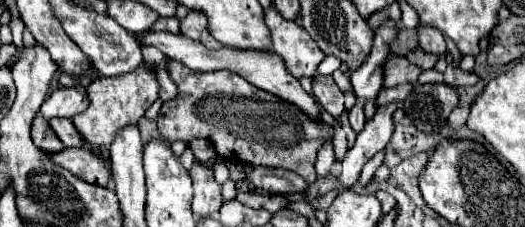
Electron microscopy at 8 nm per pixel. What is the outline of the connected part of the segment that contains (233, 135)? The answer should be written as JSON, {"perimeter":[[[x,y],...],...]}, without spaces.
{"perimeter":[[[171,61],[167,71],[169,69],[171,69],[171,79],[179,87],[179,95],[173,101],[163,103],[163,107],[159,111],[157,127],[159,127],[159,133],[161,133],[163,139],[167,139],[167,141],[181,139],[181,141],[189,143],[195,137],[203,137],[203,139],[213,141],[217,153],[221,157],[225,157],[225,159],[231,157],[231,159],[235,159],[239,163],[247,163],[247,165],[279,167],[279,169],[295,171],[307,183],[317,181],[317,173],[315,173],[317,151],[323,147],[323,143],[327,143],[333,137],[333,131],[335,131],[329,123],[307,117],[307,113],[297,109],[297,105],[285,103],[279,97],[253,87],[243,77],[239,77],[239,75],[235,75],[231,71],[201,73],[201,71],[187,69],[183,65],[179,65],[177,61]]]}

